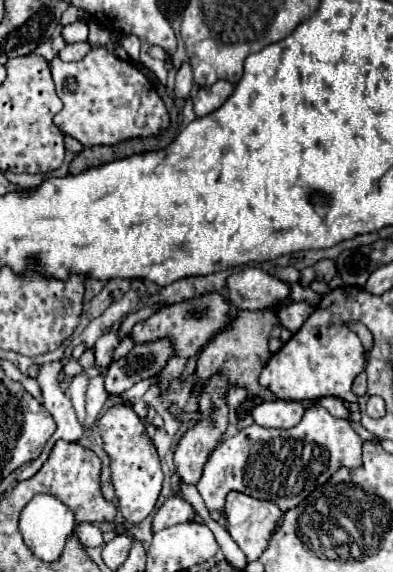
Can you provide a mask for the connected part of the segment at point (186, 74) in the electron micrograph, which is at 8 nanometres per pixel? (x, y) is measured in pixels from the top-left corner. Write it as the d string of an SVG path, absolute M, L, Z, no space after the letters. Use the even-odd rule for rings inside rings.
M184 61L176 73L176 97L180 99L186 99L188 93L192 89L192 67L188 61Z

